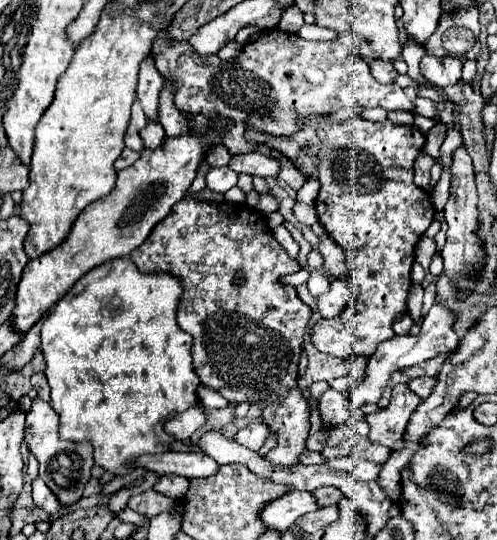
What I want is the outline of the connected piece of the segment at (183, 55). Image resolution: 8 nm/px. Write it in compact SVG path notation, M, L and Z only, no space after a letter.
M278 28L262 30L254 40L244 44L238 58L232 60L220 60L216 54L212 56L198 56L188 42L172 42L172 46L164 46L164 38L168 38L168 30L152 42L152 54L156 54L156 68L164 78L170 78L176 82L178 92L174 98L174 104L180 112L200 112L208 118L214 114L226 116L234 120L232 130L228 136L224 136L224 146L230 154L244 154L254 152L258 144L248 142L242 138L244 126L254 126L268 134L294 134L298 130L296 120L298 116L306 114L332 114L346 106L364 106L364 108L386 108L386 110L410 110L416 112L414 102L406 98L402 88L398 84L384 86L374 80L370 66L358 56L356 52L356 36L348 32L340 32L336 40L330 42L308 42L296 34L282 32Z

